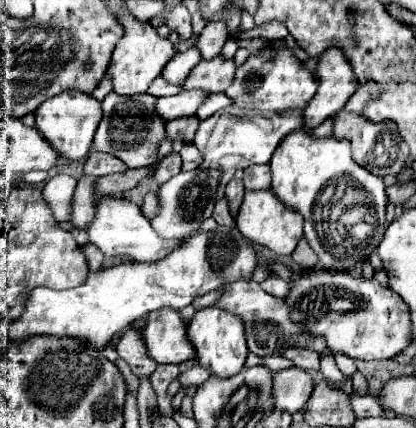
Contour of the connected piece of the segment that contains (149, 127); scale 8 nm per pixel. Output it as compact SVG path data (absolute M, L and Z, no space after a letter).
M109 93L101 103L103 119L95 133L93 149L119 157L129 169L151 165L157 157L159 143L165 137L165 123L155 115L153 107L155 107L155 97L151 95L121 97L117 93Z

